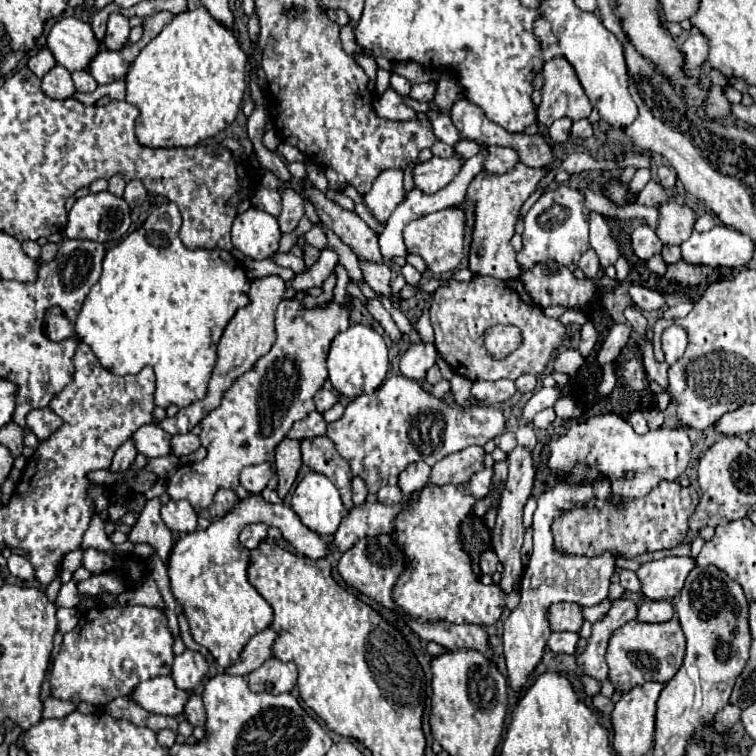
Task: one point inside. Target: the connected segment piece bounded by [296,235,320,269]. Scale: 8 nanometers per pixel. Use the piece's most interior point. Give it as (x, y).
(310, 254)

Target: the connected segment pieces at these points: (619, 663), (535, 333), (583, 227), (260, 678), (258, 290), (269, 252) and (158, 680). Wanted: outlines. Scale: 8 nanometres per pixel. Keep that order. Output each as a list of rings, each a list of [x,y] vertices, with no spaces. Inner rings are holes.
[[[670,619],[666,623],[630,621],[622,629],[616,629],[610,639],[606,653],[606,663],[610,667],[608,679],[614,683],[616,689],[622,689],[624,693],[646,681],[666,683],[670,681],[670,677],[674,677],[678,665],[682,665],[684,655],[686,637],[682,637],[682,627],[678,625],[678,619]]]
[[[452,275],[446,277],[446,285],[438,287],[430,305],[430,321],[434,327],[434,345],[442,359],[452,367],[454,373],[470,381],[496,381],[512,379],[520,375],[540,375],[546,371],[550,361],[556,357],[558,349],[566,337],[566,325],[544,315],[542,307],[532,301],[520,279],[496,279],[490,275],[474,275],[470,281],[458,281]],[[492,325],[516,325],[522,335],[522,347],[510,353],[502,361],[494,361],[482,351],[482,333]]]
[[[566,185],[556,187],[554,191],[542,193],[542,197],[532,205],[532,209],[524,217],[524,233],[522,233],[522,251],[518,253],[518,265],[522,271],[532,269],[536,263],[554,259],[560,265],[578,263],[580,255],[590,249],[588,243],[588,211],[584,207],[584,193],[578,189],[570,189]]]
[[[270,657],[248,675],[248,685],[252,691],[266,691],[278,695],[278,693],[290,693],[296,683],[296,677],[298,671],[294,663],[282,663]]]
[[[262,277],[262,279],[254,279],[250,285],[250,305],[240,309],[230,323],[224,329],[224,335],[218,343],[218,361],[216,367],[212,371],[210,383],[208,383],[208,393],[204,399],[190,403],[188,407],[184,407],[184,413],[188,417],[188,429],[194,429],[196,423],[202,421],[202,417],[206,417],[206,413],[214,411],[220,403],[222,397],[226,395],[226,389],[230,389],[230,385],[234,385],[234,381],[254,369],[254,361],[258,361],[258,357],[264,357],[272,343],[274,343],[274,315],[276,315],[276,307],[282,301],[284,295],[284,281],[280,277]]]
[[[250,207],[234,219],[232,243],[250,259],[268,259],[278,251],[278,241],[282,233],[278,221],[266,211]]]
[[[154,677],[132,691],[136,703],[140,703],[146,711],[170,717],[178,717],[184,713],[184,705],[190,695],[190,691],[178,689],[172,677]]]

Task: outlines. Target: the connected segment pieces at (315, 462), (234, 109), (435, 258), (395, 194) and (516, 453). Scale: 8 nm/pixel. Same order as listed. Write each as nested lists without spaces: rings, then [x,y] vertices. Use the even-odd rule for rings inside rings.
[[[304,437],[302,441],[302,461],[316,473],[326,475],[328,479],[336,481],[334,485],[340,489],[342,501],[346,509],[352,509],[352,471],[348,461],[338,453],[334,441],[330,437]]]
[[[198,5],[196,9],[188,9],[188,11],[182,11],[178,13],[170,25],[166,25],[162,29],[162,33],[158,37],[154,37],[142,51],[140,55],[136,57],[136,61],[130,65],[130,71],[128,71],[128,77],[126,77],[126,101],[136,105],[140,109],[140,117],[136,119],[136,137],[142,145],[148,145],[148,147],[194,147],[204,140],[218,135],[220,131],[224,131],[238,115],[240,111],[240,105],[242,105],[242,97],[244,97],[244,91],[246,91],[246,53],[242,51],[240,47],[240,39],[238,39],[238,33],[232,29],[232,27],[226,27],[222,25],[220,21],[216,21],[206,7]]]
[[[448,207],[424,217],[418,217],[416,221],[410,221],[404,227],[404,241],[410,253],[416,253],[424,257],[428,263],[428,269],[432,273],[452,273],[462,259],[464,251],[464,209],[458,207]]]
[[[386,169],[382,171],[374,183],[372,189],[364,195],[366,205],[374,213],[378,221],[388,221],[390,213],[404,201],[406,191],[402,185],[402,171],[400,169]]]
[[[518,445],[510,455],[508,455],[508,481],[506,481],[506,487],[502,491],[502,499],[500,499],[500,511],[498,511],[498,517],[496,517],[496,527],[494,527],[494,553],[498,555],[498,561],[502,563],[504,571],[502,571],[502,579],[498,583],[498,587],[504,591],[504,593],[512,593],[516,591],[518,583],[520,583],[520,577],[522,577],[522,571],[524,571],[524,563],[520,559],[520,547],[522,547],[522,535],[524,535],[524,529],[522,529],[522,509],[530,497],[530,491],[532,491],[532,483],[534,483],[534,461],[532,461],[532,451],[528,447],[522,447]]]

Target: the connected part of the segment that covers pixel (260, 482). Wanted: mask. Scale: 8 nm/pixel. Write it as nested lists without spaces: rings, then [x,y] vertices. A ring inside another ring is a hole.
[[[260,463],[260,465],[246,467],[246,469],[242,469],[242,473],[240,473],[240,485],[242,485],[246,491],[258,495],[258,493],[262,493],[262,489],[268,485],[272,473],[274,473],[274,471],[272,471],[272,465],[270,465],[270,463]]]

